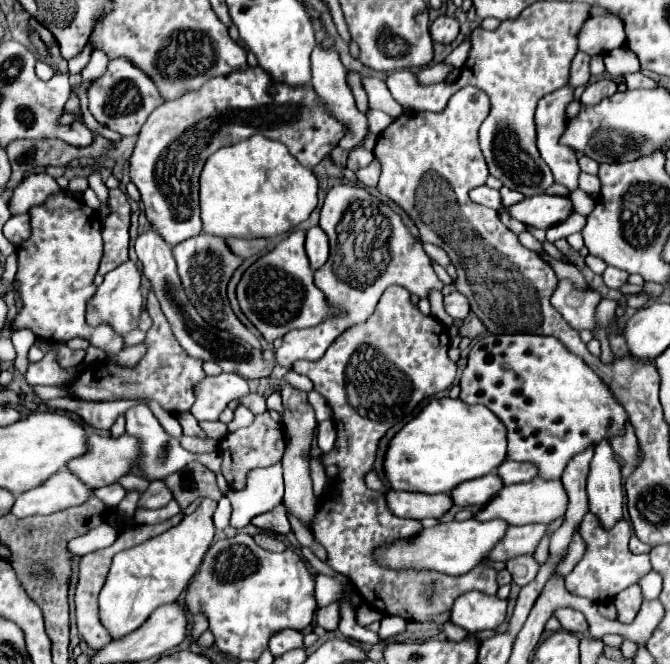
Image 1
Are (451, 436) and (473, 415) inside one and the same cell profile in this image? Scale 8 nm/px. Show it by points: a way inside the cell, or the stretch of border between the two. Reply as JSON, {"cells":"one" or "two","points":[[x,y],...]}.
{"cells":"one","points":[[466,429]]}

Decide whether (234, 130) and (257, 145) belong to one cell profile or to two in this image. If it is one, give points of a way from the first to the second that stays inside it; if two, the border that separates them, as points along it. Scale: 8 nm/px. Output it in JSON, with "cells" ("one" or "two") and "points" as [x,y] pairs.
{"cells":"two","points":[[208,160],[220,148],[241,142],[256,134],[264,135],[272,140],[279,140],[288,147],[292,156],[295,157]]}

